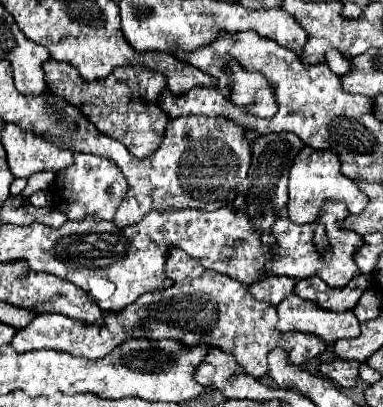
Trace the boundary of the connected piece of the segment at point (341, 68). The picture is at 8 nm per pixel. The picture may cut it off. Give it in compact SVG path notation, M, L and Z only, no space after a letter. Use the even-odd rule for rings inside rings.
M331 49L327 51L327 65L335 75L347 75L353 69L353 63L349 57L345 57L341 51Z

